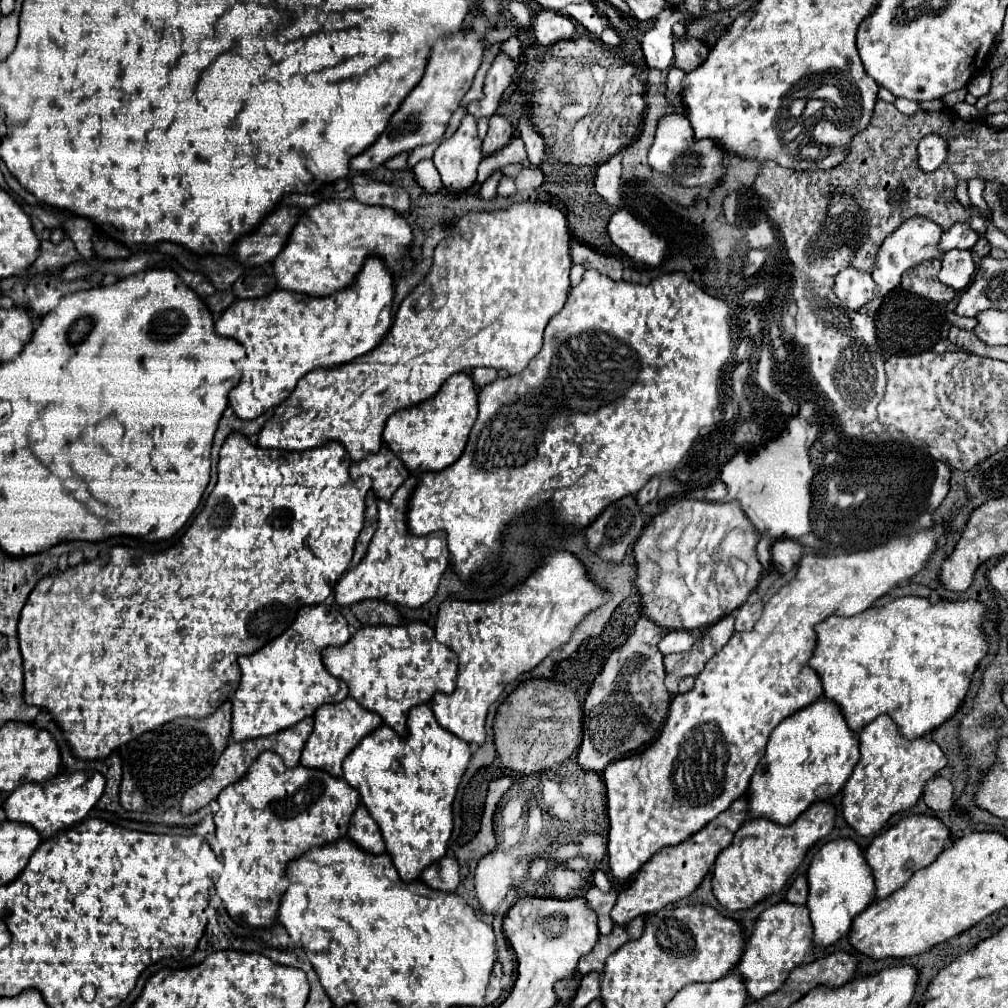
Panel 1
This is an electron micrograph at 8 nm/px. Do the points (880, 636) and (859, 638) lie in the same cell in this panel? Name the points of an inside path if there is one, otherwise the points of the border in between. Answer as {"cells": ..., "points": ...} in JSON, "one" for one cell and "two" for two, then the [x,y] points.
{"cells":"one","points":[[869,636]]}

